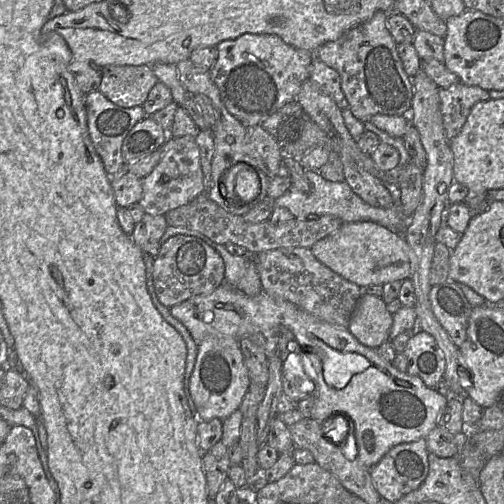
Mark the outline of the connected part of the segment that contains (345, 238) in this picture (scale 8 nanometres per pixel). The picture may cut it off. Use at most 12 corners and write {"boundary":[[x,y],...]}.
{"boundary":[[344,223],[310,249],[359,287],[412,275],[404,237]]}

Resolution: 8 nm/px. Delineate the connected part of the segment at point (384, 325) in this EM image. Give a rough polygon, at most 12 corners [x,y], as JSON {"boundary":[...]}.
{"boundary":[[362,294],[348,329],[377,349],[389,339],[393,314],[381,297]]}

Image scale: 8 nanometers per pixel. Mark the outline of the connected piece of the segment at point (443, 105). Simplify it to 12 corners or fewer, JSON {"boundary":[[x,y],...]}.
{"boundary":[[478,86],[439,88],[448,141],[461,131],[472,107],[490,99]]}

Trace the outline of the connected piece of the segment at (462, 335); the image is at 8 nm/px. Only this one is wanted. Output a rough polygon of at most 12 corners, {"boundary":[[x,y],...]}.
{"boundary":[[455,281],[432,286],[432,311],[453,343],[466,340],[473,306]]}

